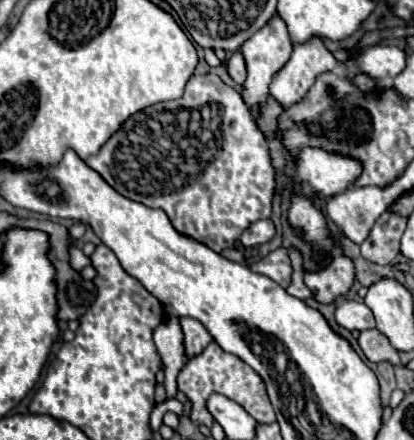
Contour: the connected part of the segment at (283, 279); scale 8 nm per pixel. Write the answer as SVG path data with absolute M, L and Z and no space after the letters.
M279 246L277 250L273 250L271 254L267 254L259 262L253 262L249 268L253 272L257 272L257 274L269 276L271 280L275 280L283 288L287 288L291 284L293 268L291 268L291 260L287 256L287 250L283 246Z

